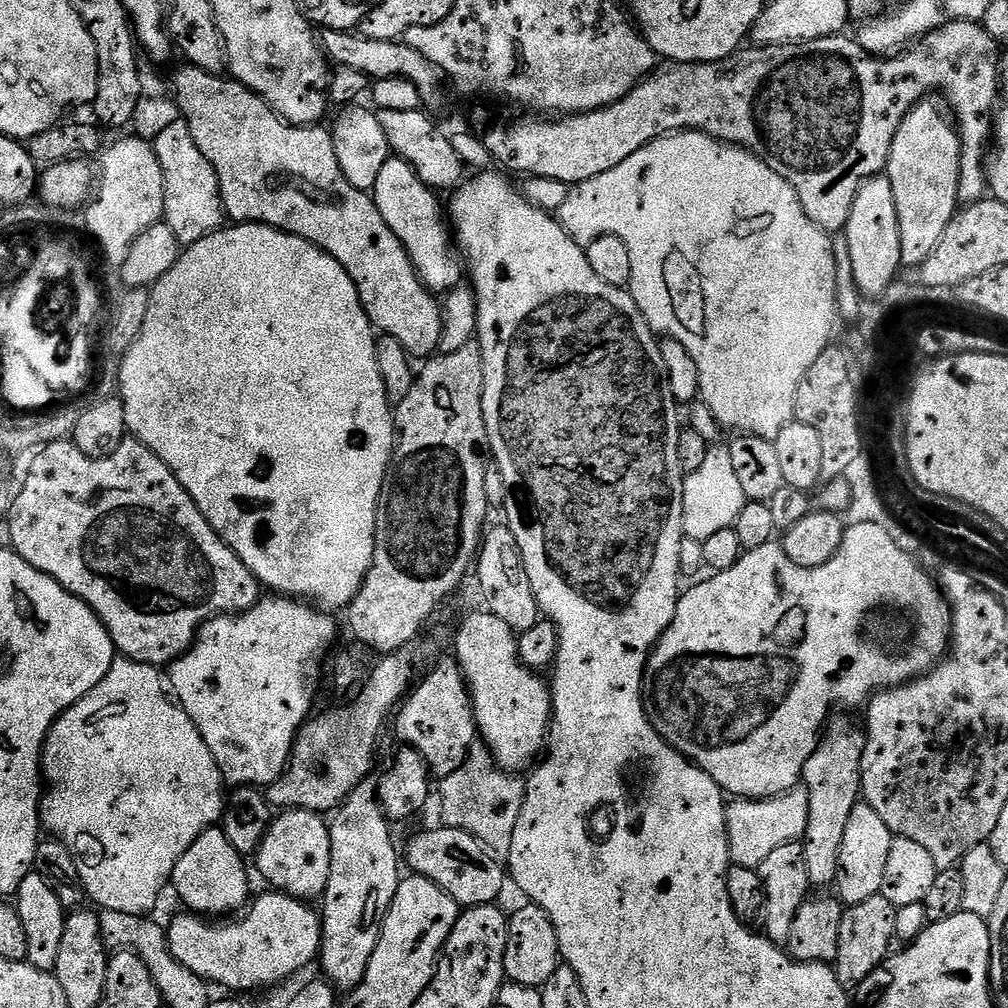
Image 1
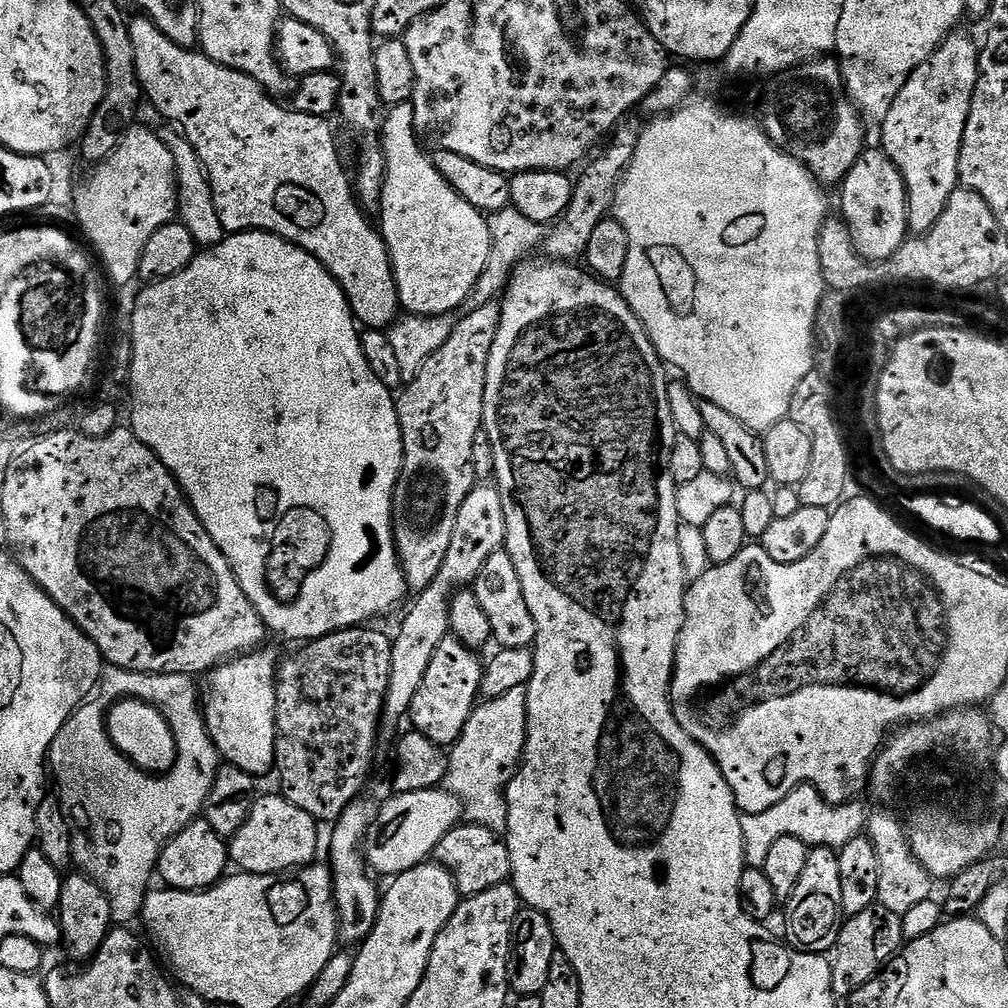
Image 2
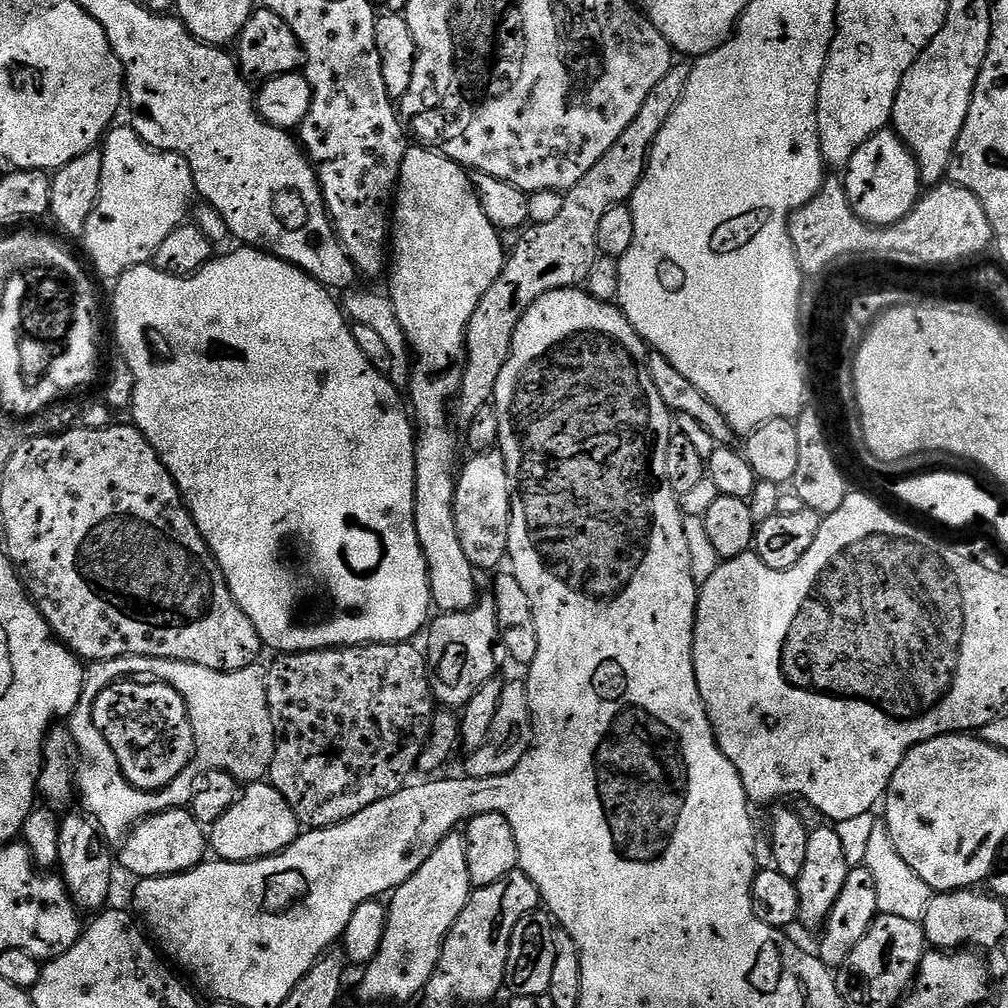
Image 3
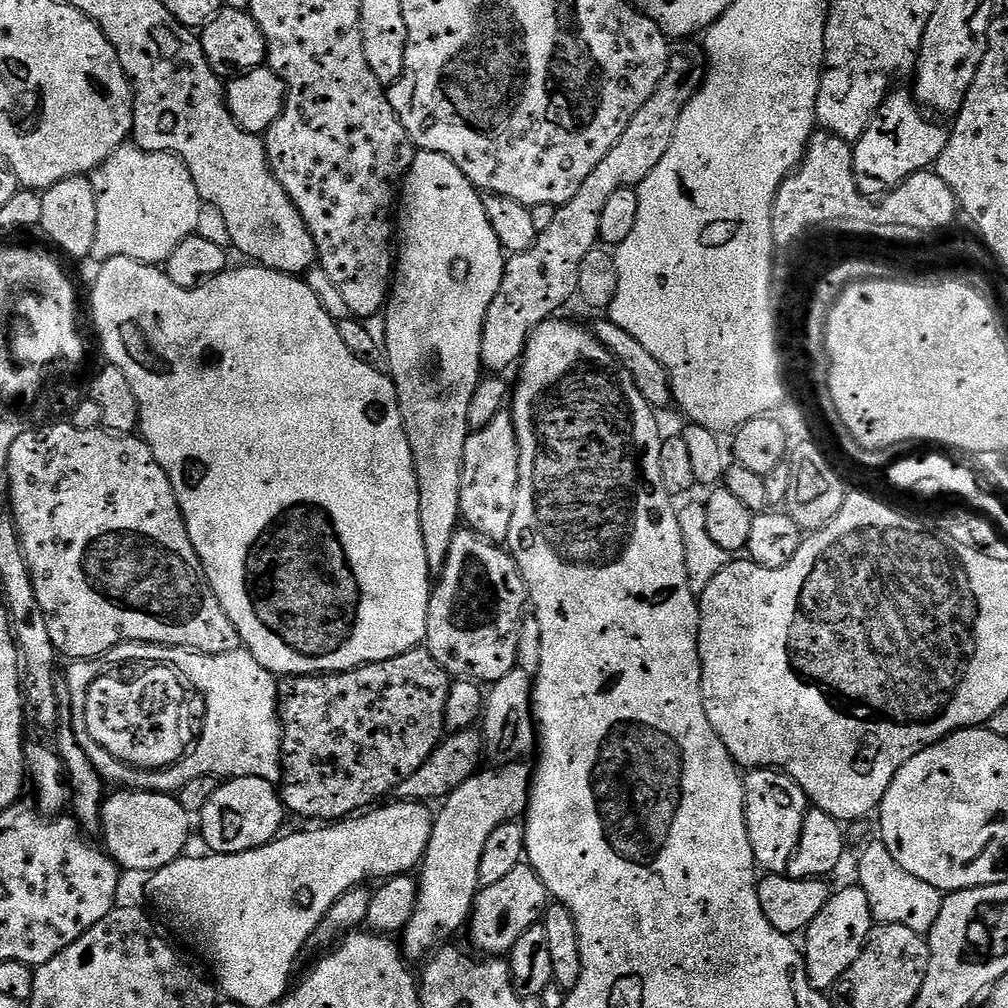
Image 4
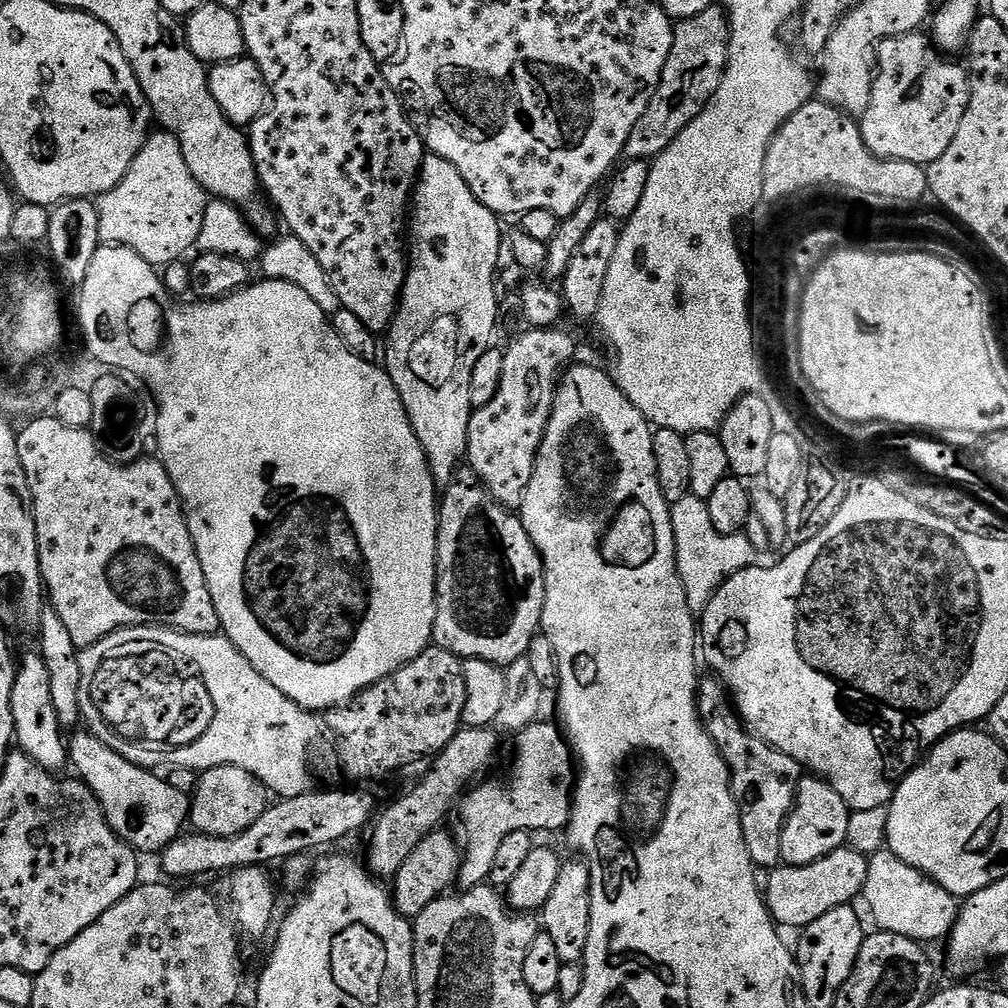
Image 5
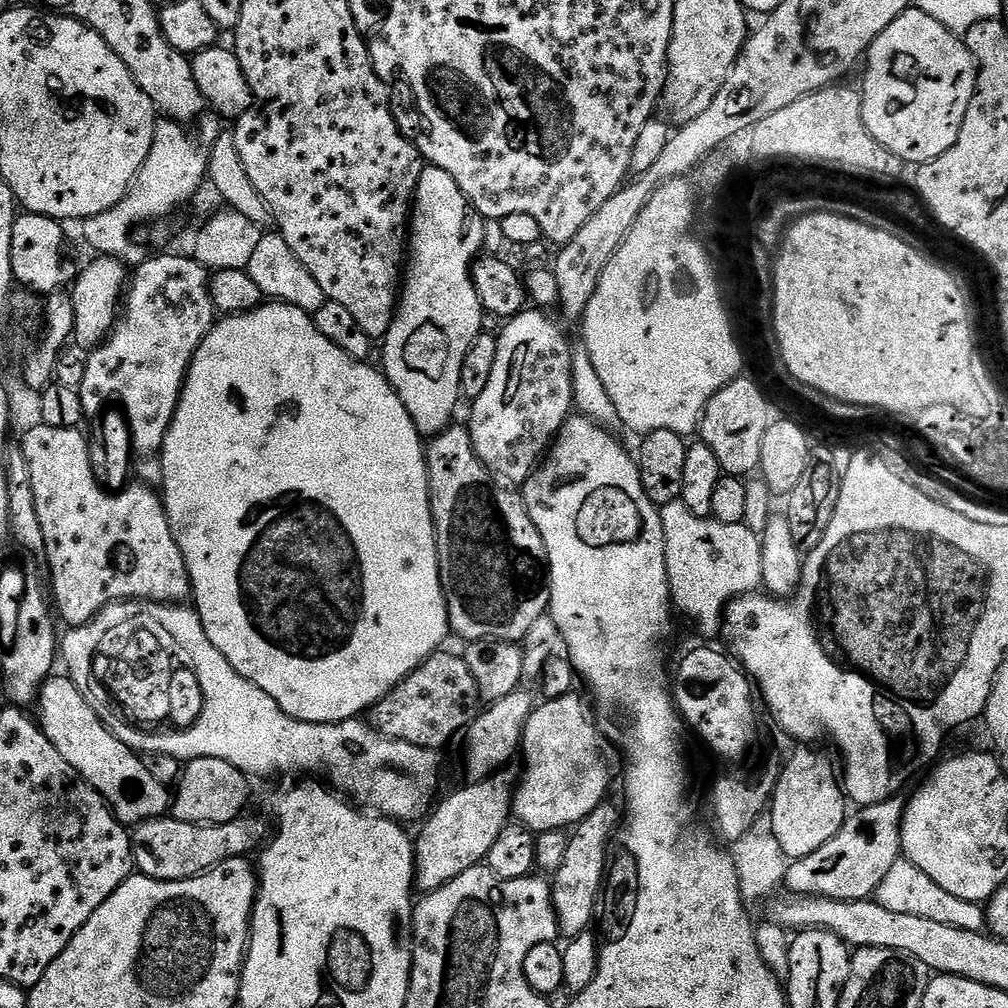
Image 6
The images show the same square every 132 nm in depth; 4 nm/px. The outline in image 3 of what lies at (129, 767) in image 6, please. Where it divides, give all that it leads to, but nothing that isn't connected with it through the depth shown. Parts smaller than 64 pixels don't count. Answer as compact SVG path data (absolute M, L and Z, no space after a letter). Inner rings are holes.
M187 807L167 808L164 812L144 817L129 831L119 845L118 864L133 872L136 878L173 876L205 863L204 851L207 853L209 848L205 825L194 819Z

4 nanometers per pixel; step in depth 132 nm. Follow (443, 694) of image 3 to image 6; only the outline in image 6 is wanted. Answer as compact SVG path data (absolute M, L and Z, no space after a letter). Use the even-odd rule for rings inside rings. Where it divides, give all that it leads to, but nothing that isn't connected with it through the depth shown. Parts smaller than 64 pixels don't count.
M453 426L431 437L426 448L428 489L432 520L436 524L436 545L440 559L440 581L448 607L448 627L464 639L523 641L524 636L549 611L550 582L546 542L534 526L523 495L493 480L478 458L467 427Z

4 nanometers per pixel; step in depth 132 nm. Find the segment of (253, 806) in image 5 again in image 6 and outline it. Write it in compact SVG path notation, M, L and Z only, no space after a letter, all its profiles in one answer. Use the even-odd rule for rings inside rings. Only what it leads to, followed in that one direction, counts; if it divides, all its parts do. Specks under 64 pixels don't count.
M198 758L183 765L180 779L174 788L170 812L175 819L191 824L225 824L241 819L248 804L249 777L222 758Z

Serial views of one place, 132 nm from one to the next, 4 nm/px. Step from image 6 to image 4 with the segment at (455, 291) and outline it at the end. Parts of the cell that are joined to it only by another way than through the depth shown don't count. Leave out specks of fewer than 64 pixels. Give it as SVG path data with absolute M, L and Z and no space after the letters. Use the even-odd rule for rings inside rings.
M423 150L417 151L408 175L404 177L402 191L398 196L398 204L398 255L394 260L392 291L382 313L386 322L386 334L382 338L382 352L385 357L388 355L388 364L392 367L390 369L392 384L396 388L396 393L400 399L402 422L408 435L412 457L416 463L418 494L420 495L419 521L422 522L422 544L426 546L428 571L432 574L439 574L444 570L448 551L454 542L454 534L462 524L460 514L460 503L462 502L462 453L466 450L466 438L470 431L468 426L470 398L474 398L474 390L480 385L482 379L480 355L482 354L482 334L486 322L486 310L490 306L490 302L494 302L494 294L498 294L498 286L502 286L506 253L500 247L498 234L494 234L494 226L490 226L490 218L486 218L481 193L472 185L470 178L466 178L466 174L462 174L462 170L458 170L458 166L454 161L442 154Z

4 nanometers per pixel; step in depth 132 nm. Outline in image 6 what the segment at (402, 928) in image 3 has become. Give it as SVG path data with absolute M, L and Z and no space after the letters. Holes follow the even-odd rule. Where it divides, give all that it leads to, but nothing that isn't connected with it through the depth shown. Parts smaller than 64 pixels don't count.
M569 694L537 703L524 727L522 752L528 755L528 769L524 772L524 781L520 780L515 789L511 815L537 834L571 829L609 799L608 787L612 784L612 763L616 760L616 752L596 725L593 705L588 705L582 697L576 695Z

